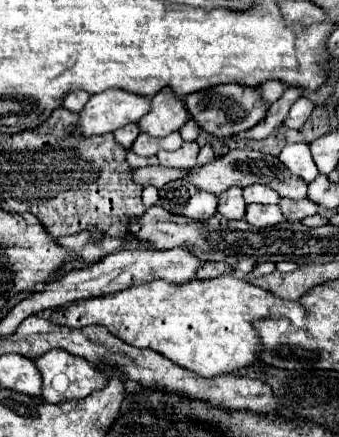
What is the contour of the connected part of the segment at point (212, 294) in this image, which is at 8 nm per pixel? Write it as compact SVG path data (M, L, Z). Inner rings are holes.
M221 275L217 279L193 279L181 285L167 281L143 283L55 309L49 319L65 327L103 325L109 333L133 347L153 349L201 377L215 377L219 373L233 373L257 359L261 343L251 331L251 321L271 315L273 305L283 305L283 299L245 279Z

